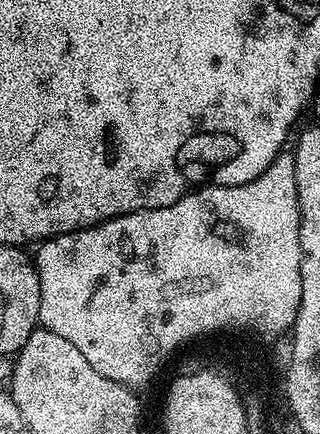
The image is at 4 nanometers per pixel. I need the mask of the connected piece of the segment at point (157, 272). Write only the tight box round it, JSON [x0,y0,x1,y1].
[34,151,302,390]

